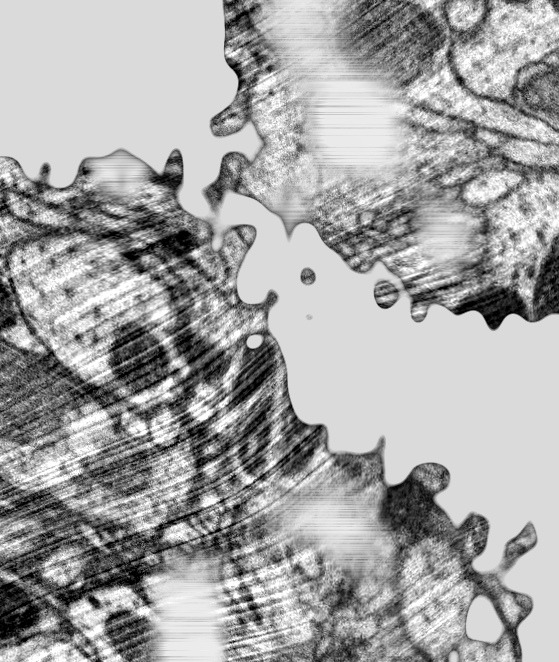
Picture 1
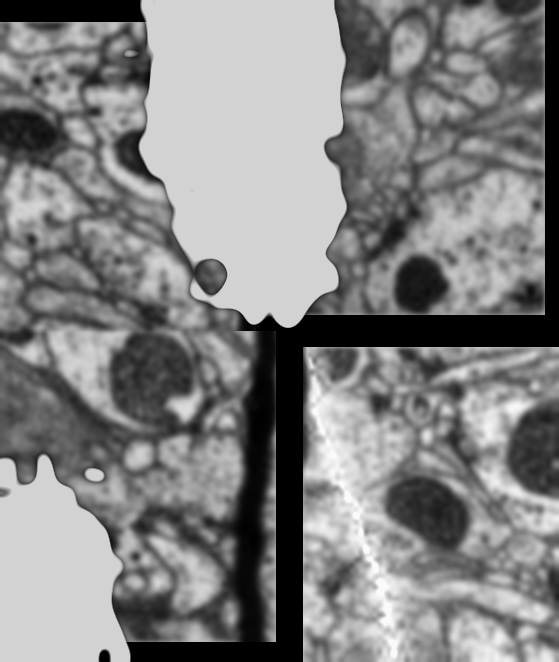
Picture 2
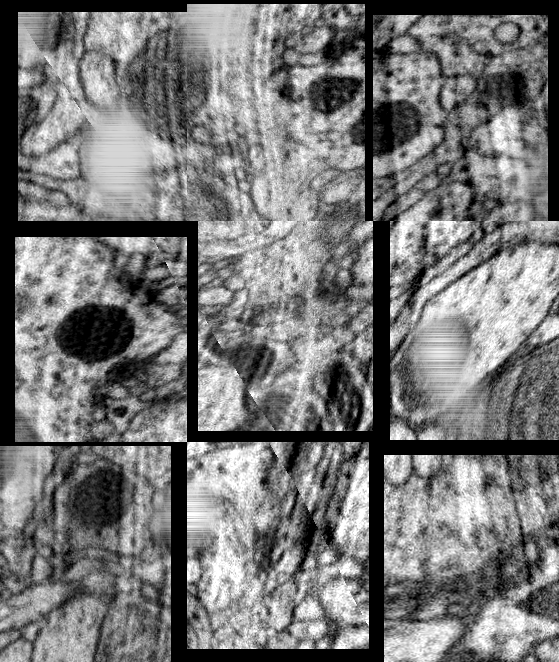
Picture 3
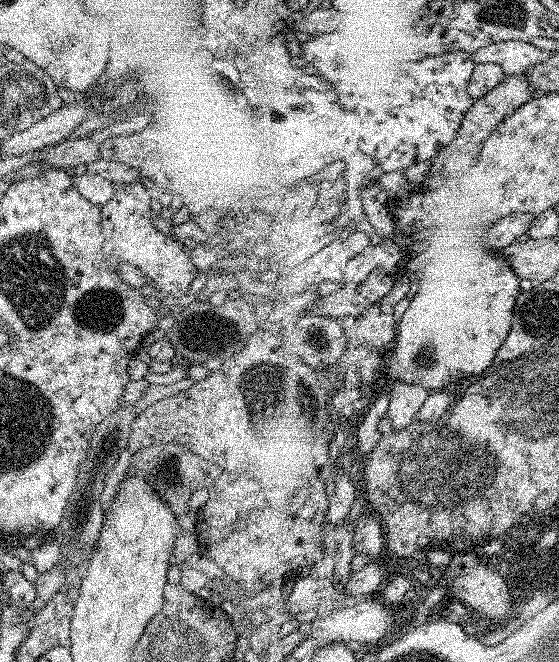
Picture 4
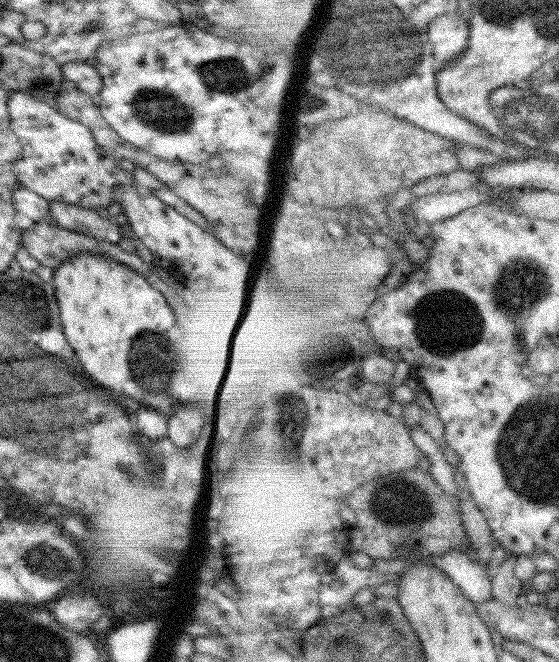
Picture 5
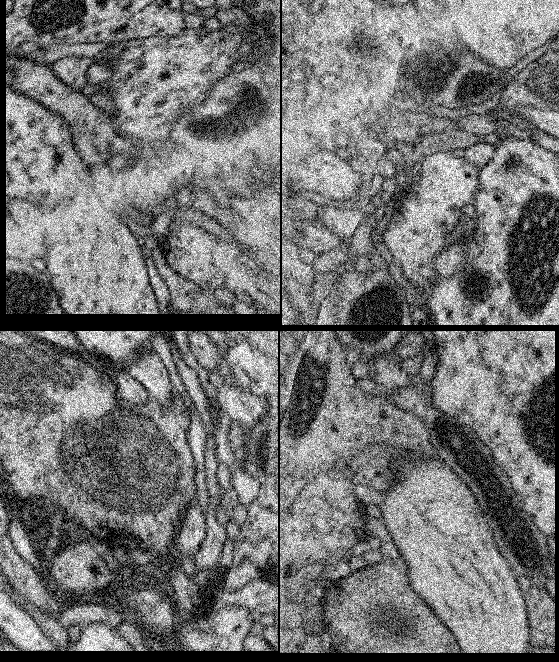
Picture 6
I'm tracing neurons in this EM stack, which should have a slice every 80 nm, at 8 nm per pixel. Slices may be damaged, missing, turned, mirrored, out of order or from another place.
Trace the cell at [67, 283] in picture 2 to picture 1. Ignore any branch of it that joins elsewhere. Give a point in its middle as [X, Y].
[57, 220]

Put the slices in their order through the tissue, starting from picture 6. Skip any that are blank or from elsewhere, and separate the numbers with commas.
6, 4, 1, 5, 3, 2

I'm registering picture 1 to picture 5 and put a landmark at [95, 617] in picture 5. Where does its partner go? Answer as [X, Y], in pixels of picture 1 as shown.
[68, 584]

